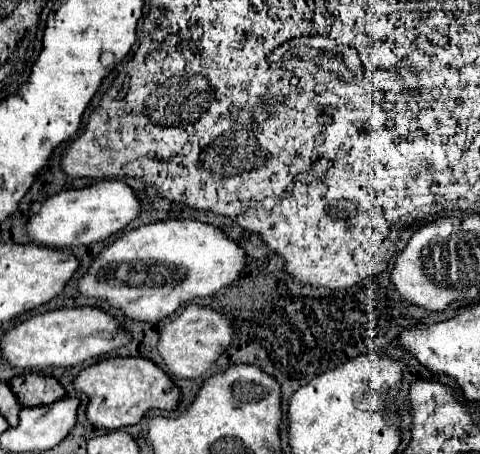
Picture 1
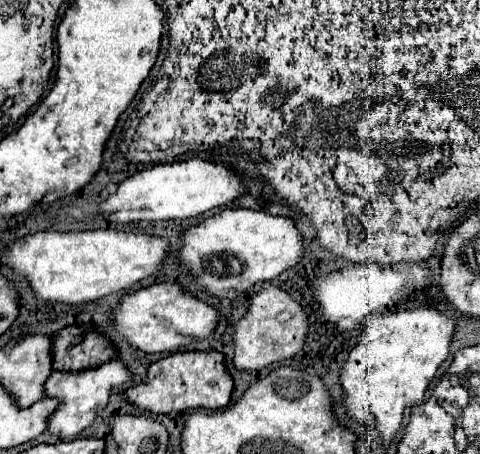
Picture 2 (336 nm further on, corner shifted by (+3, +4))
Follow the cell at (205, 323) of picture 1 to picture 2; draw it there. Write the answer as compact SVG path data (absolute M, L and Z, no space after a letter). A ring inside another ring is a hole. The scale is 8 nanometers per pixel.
M268 286L250 298L246 314L232 326L234 340L234 366L242 370L262 370L274 362L292 358L304 344L306 338L306 314L284 290Z

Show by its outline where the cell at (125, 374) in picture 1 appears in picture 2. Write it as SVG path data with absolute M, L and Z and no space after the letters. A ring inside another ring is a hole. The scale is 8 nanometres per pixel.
M176 352L148 366L144 382L122 392L124 400L132 406L154 412L170 414L184 412L188 408L222 408L230 402L232 396L232 378L222 364L222 354L218 352Z

